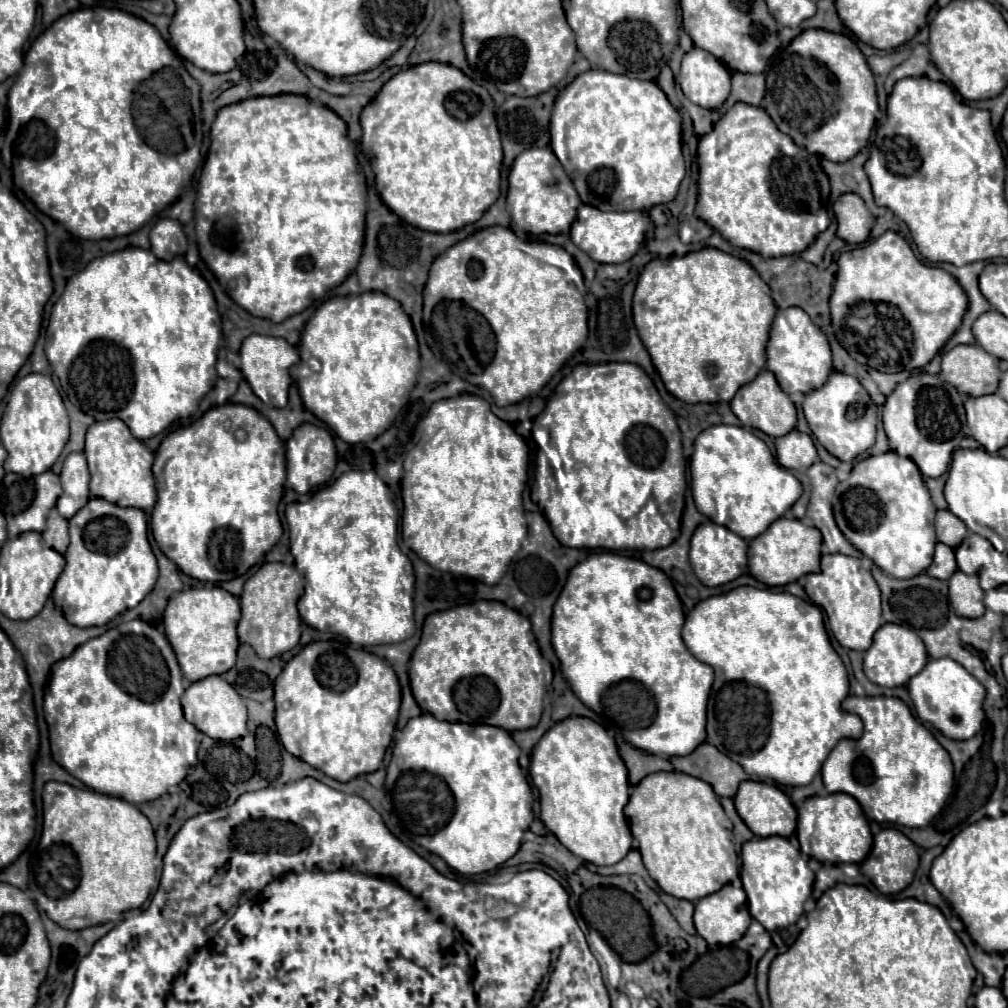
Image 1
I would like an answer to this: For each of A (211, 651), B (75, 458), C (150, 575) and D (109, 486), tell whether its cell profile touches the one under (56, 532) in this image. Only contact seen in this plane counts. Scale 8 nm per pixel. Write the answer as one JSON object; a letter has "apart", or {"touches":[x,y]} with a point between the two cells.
{"A":"apart","B":{"touches":[60,513]},"C":{"touches":[68,536]},"D":"apart"}

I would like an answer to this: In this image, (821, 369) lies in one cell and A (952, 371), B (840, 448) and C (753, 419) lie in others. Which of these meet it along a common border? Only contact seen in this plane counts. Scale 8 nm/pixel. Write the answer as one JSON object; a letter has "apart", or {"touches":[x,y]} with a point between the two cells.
{"A":"apart","B":{"touches":[819,386]},"C":{"touches":[777,382]}}

